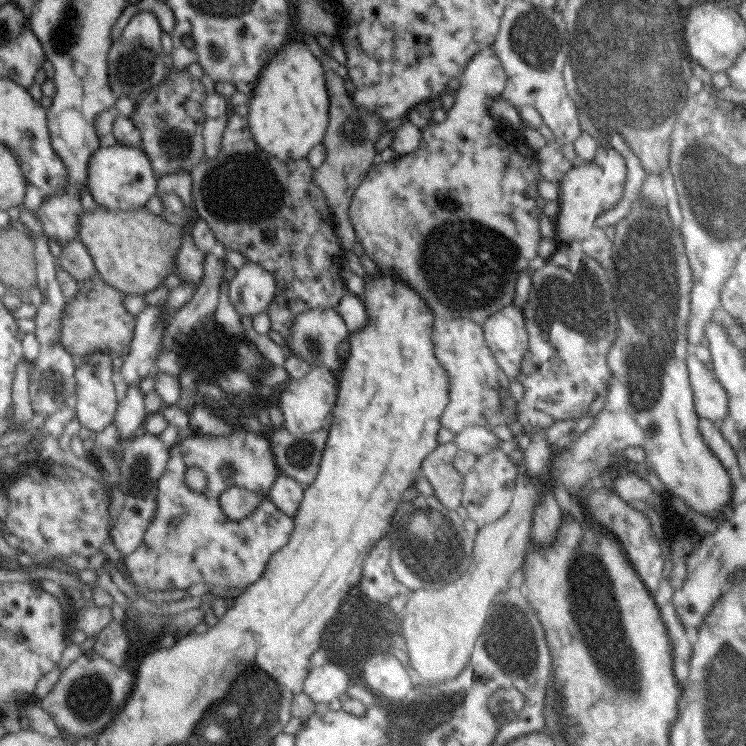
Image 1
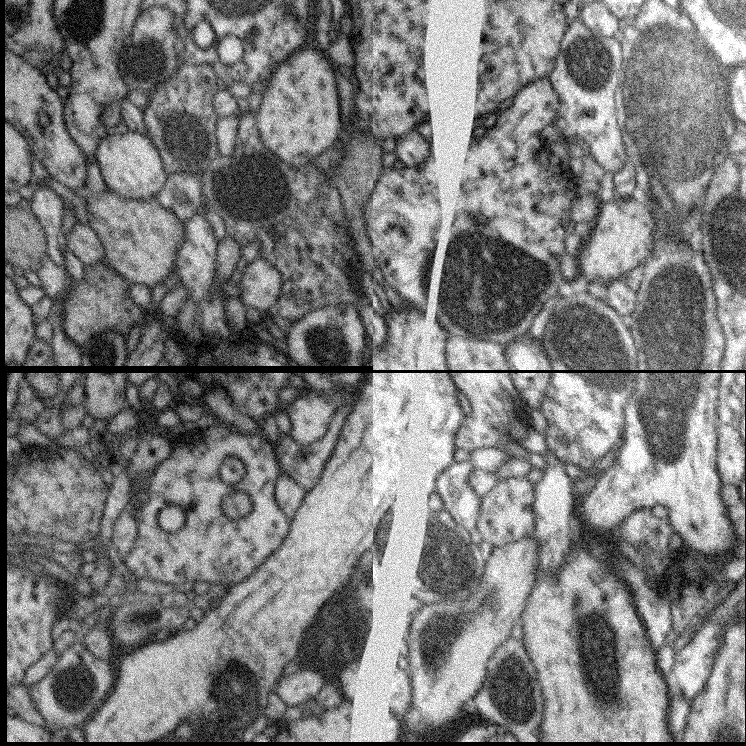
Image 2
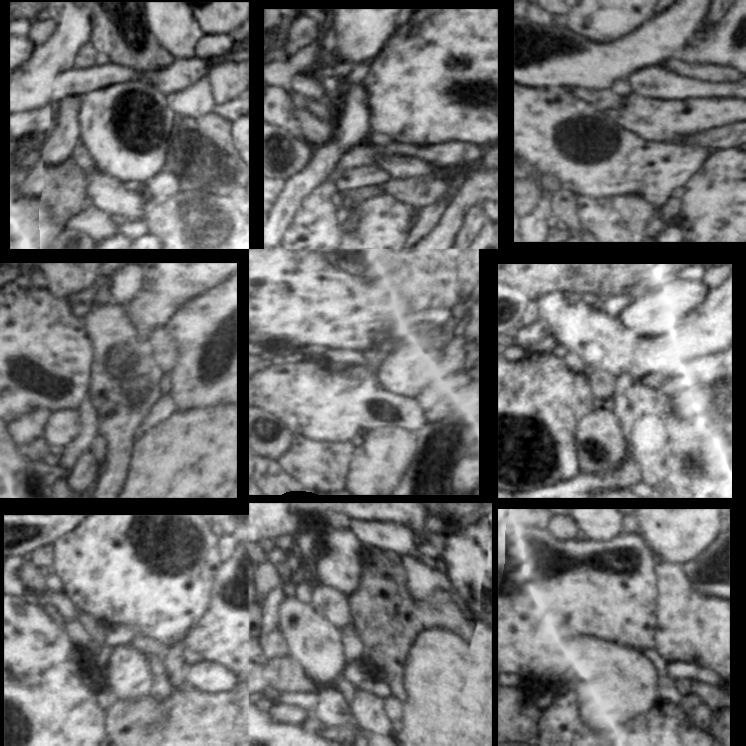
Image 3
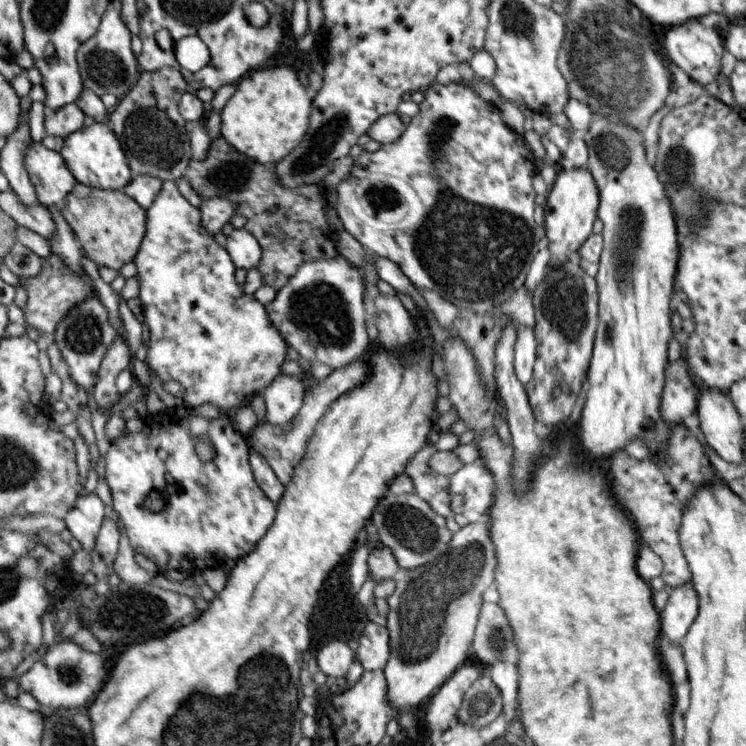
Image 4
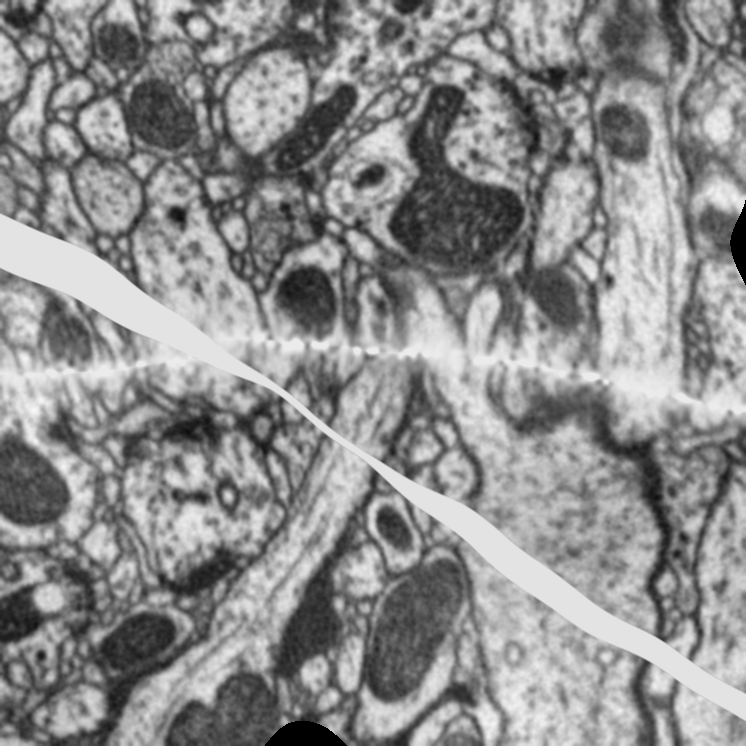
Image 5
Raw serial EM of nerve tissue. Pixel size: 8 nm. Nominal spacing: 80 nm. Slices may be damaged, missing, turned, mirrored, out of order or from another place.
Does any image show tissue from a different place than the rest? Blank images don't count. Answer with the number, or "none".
3

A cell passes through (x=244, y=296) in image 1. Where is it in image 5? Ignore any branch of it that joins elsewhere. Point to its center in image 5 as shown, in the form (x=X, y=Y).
(x=234, y=227)

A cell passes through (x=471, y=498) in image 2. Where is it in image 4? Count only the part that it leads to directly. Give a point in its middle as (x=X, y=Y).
(x=433, y=487)

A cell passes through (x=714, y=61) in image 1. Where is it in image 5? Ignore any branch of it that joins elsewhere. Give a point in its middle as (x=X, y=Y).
(x=711, y=16)

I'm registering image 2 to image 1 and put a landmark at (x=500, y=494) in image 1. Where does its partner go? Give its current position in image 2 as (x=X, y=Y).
(x=524, y=518)

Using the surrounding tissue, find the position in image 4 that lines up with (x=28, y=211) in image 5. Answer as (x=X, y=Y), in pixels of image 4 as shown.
(x=19, y=244)

